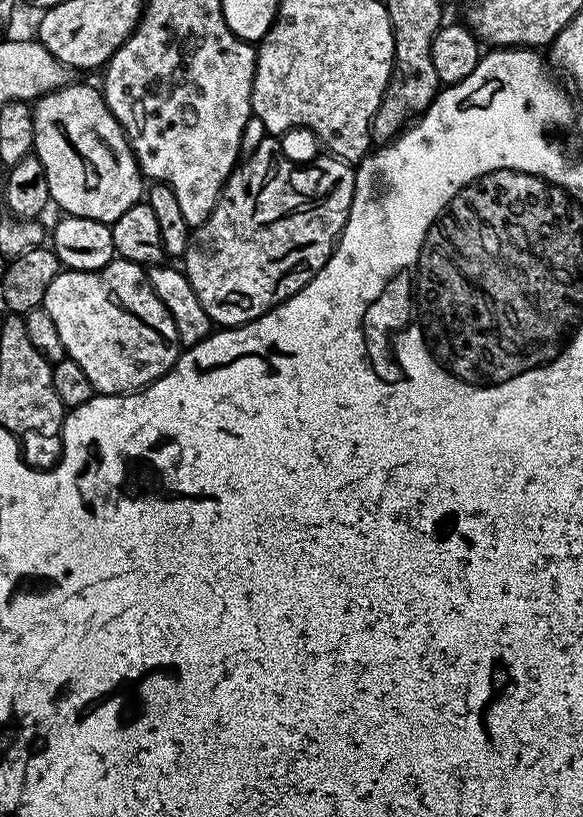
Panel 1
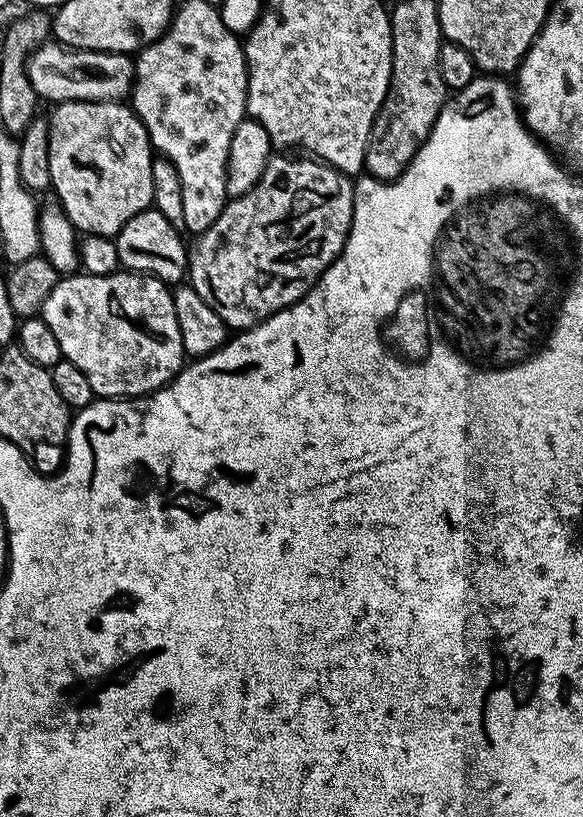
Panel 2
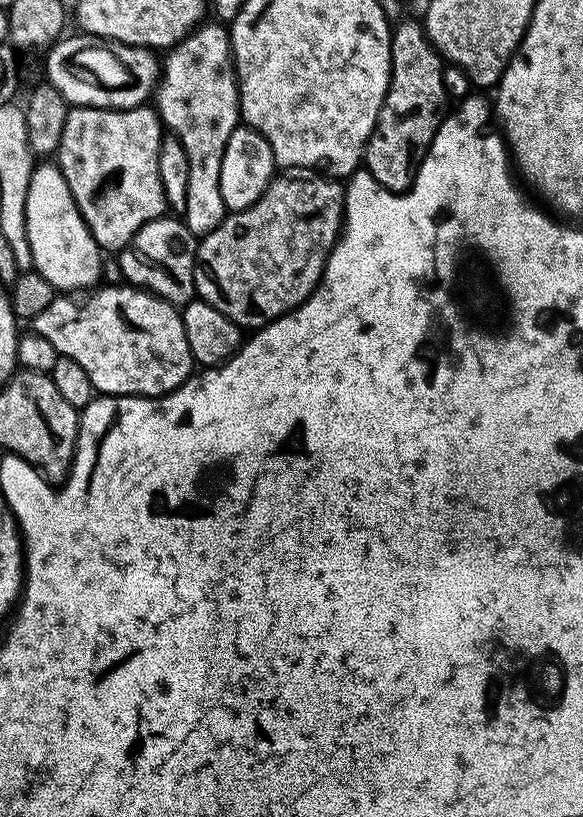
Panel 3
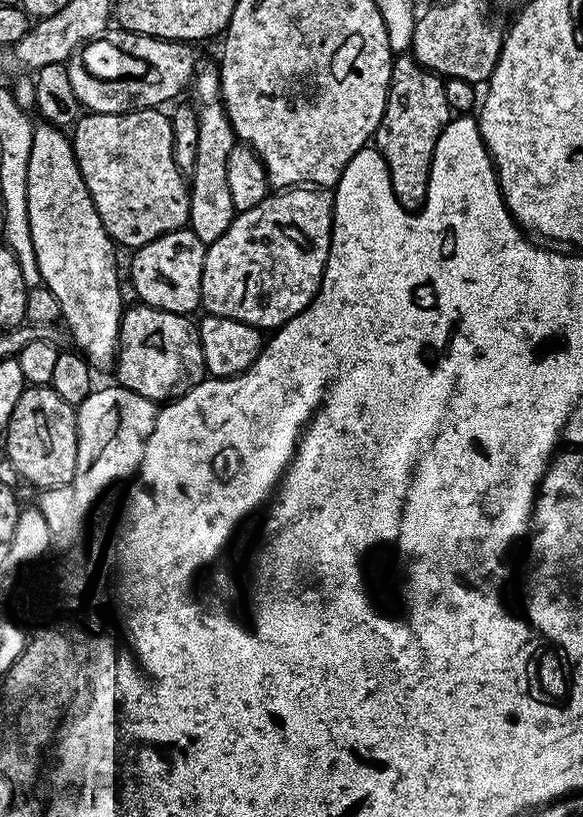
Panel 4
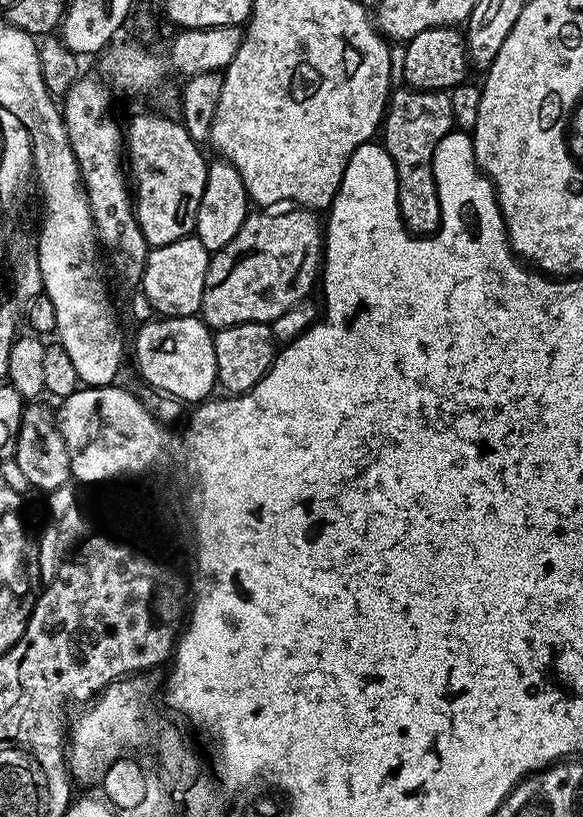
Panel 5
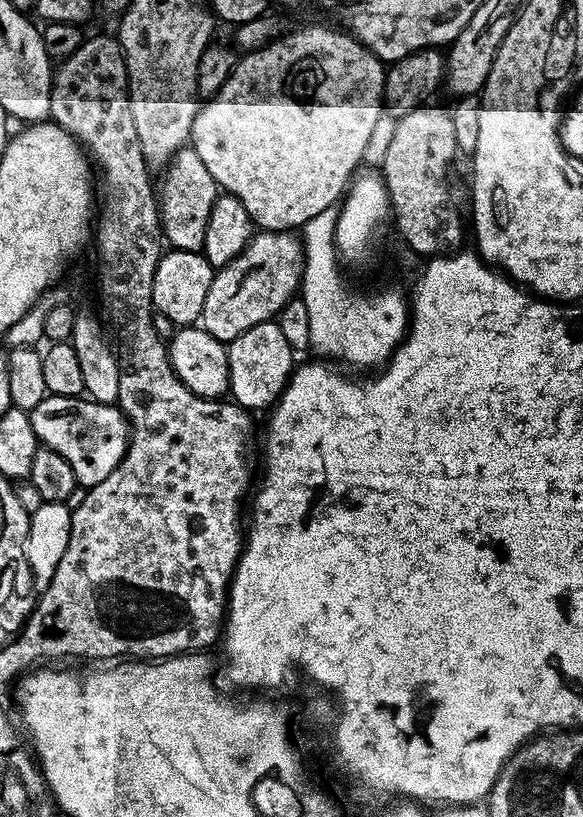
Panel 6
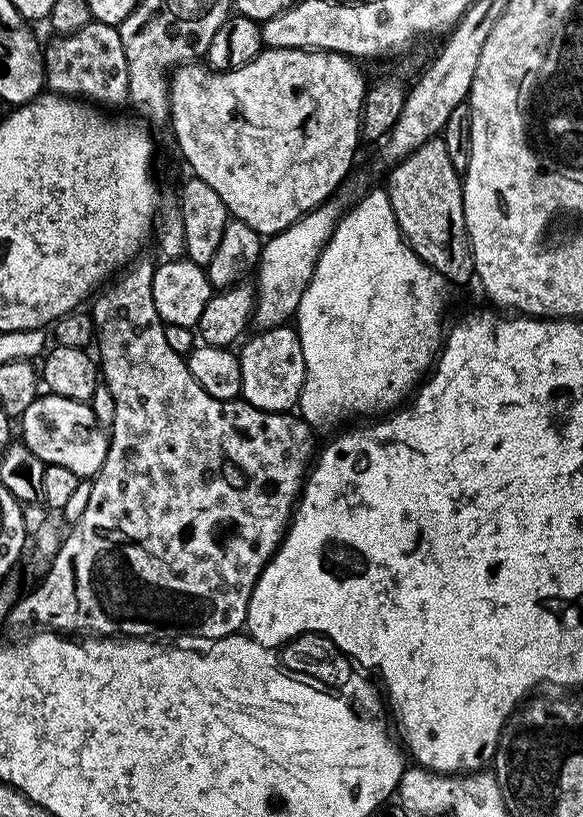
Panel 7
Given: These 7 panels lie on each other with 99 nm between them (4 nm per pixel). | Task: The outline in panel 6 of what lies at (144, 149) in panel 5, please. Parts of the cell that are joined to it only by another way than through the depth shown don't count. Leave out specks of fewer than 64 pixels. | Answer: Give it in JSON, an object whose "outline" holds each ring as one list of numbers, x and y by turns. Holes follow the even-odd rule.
{"outline":[[190,146,180,147,162,173,164,185,158,188,160,210,160,231,173,249,181,252,199,252,204,247,206,222,210,220,210,210,218,195,214,178,206,170,202,158]]}

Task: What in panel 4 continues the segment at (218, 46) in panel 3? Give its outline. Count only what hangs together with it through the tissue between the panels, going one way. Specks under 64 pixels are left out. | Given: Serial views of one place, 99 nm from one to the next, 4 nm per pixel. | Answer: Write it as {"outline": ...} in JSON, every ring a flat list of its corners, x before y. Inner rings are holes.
{"outline":[[201,67,194,77,194,99,196,117,198,118,198,158,190,174,190,214,188,224,192,232,207,246,213,244,230,226,237,210,231,202,229,183,227,181,227,159,231,148,238,141,236,132,228,120,228,111,220,94,220,69]]}

